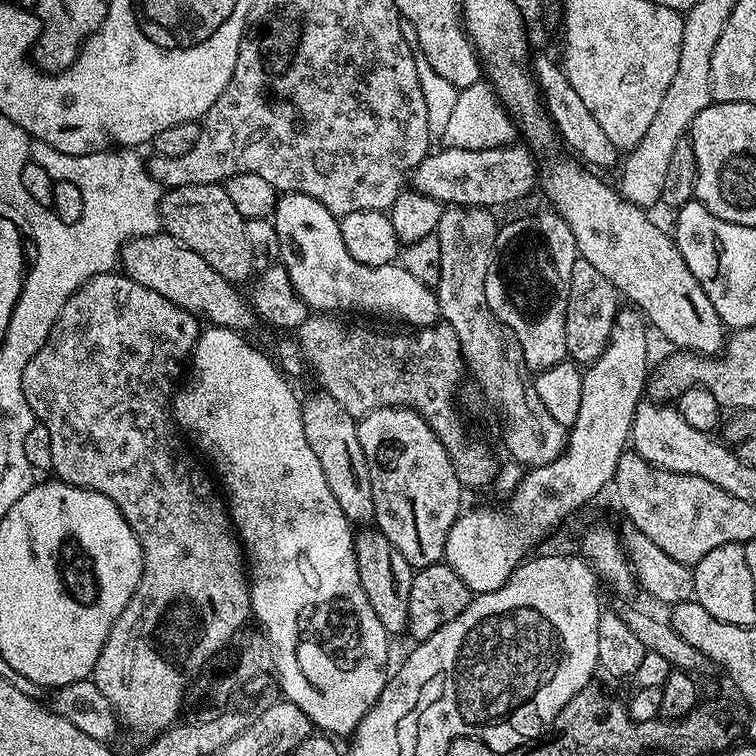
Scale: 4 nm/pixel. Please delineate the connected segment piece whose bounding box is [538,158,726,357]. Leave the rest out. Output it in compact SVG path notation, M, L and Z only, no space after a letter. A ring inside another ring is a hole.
M579 159L552 160L541 167L538 172L538 184L548 195L551 207L557 216L564 219L564 224L570 226L570 234L574 234L574 242L579 259L590 262L594 270L600 271L606 282L614 285L617 293L624 296L629 305L635 306L642 313L645 321L653 329L656 328L672 343L671 347L686 352L699 352L702 356L715 357L723 353L726 343L726 329L718 318L718 310L714 310L714 302L706 298L706 290L690 274L690 266L686 266L686 258L678 250L675 239L668 236L648 217L645 209L631 204L621 196L615 187L610 188L599 180L597 173L591 167L585 166Z

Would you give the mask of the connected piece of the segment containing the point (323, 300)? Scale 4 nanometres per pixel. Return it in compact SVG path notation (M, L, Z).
M297 192L283 193L272 215L278 233L280 262L290 274L291 284L309 309L316 312L358 310L406 320L411 327L437 323L440 303L435 291L413 278L393 262L386 266L364 266L351 258L342 240L339 219L317 199Z

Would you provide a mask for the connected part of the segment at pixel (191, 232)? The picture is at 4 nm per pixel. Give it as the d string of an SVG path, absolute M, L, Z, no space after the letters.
M221 183L191 184L165 191L160 199L160 218L165 233L202 256L231 284L243 285L243 280L249 281L255 273L253 251L246 237L246 220L235 209Z

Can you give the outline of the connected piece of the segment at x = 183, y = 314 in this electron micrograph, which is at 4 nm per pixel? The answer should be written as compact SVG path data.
M113 270L110 272L104 272L101 276L91 276L84 285L72 295L66 302L66 306L62 306L62 310L58 314L58 318L54 322L54 326L50 330L50 334L46 338L46 342L38 350L38 354L34 354L34 358L30 358L30 362L26 366L26 370L22 374L22 390L26 394L26 402L32 408L33 414L35 414L37 421L46 426L46 430L50 430L50 458L52 459L51 471L54 473L55 479L62 480L66 484L73 484L75 488L89 488L94 490L98 494L106 494L106 498L110 498L110 502L114 502L114 506L118 506L118 510L122 510L122 518L126 518L126 522L134 530L134 534L138 538L138 542L142 546L142 554L144 555L144 569L142 570L142 578L138 582L138 590L134 590L134 594L130 598L130 602L126 606L126 610L122 610L122 614L118 618L118 622L114 622L114 626L110 630L110 634L106 638L106 642L102 646L102 654L98 654L98 662L96 668L92 671L90 677L91 680L98 686L98 690L102 690L102 694L106 694L106 698L110 698L110 702L114 706L117 717L133 732L136 736L144 736L143 738L151 738L158 736L160 733L165 732L173 724L177 723L178 717L176 716L180 712L180 707L184 704L184 696L186 700L186 693L189 691L192 679L199 674L204 668L204 663L207 662L211 656L216 656L224 647L231 645L235 641L241 628L245 627L249 623L250 613L252 611L252 594L250 591L250 576L246 571L246 557L242 551L242 545L232 527L232 518L228 514L227 503L222 499L221 493L218 491L217 485L214 483L213 477L200 469L200 464L194 457L188 453L186 445L180 441L181 433L176 427L176 421L172 418L172 397L174 395L174 385L181 379L180 367L185 367L186 361L192 355L192 348L196 345L196 339L199 338L202 331L202 324L197 317L193 316L191 312L182 310L178 306L174 306L174 302L170 302L166 298L162 298L162 294L154 294L154 290L150 290L146 286L138 286L138 282L134 282L129 276L121 274L119 271Z

